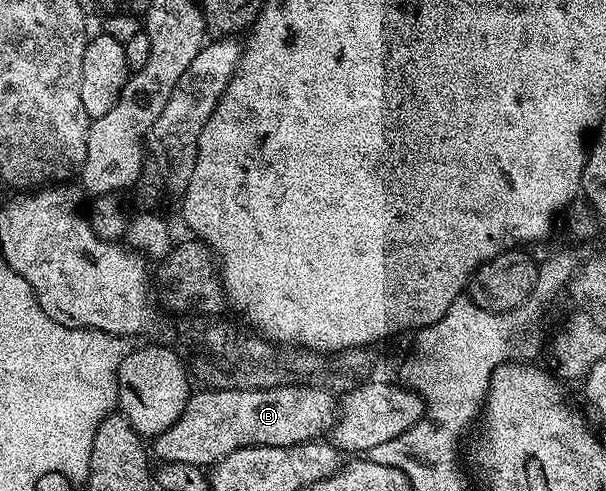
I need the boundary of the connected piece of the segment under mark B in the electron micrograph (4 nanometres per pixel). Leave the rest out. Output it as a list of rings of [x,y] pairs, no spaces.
[[[292,385],[253,390],[211,388],[201,394],[193,393],[178,420],[155,435],[151,453],[155,457],[157,454],[160,462],[211,468],[244,446],[297,446],[323,439],[336,425],[337,395],[323,386]]]

